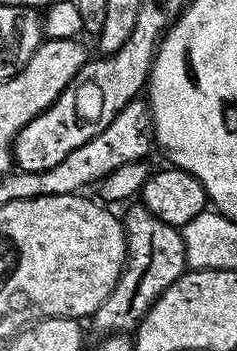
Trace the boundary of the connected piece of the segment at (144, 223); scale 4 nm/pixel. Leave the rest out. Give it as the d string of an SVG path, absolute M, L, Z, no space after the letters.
M139 203L127 206L126 213L122 215L124 234L127 237L127 259L122 275L114 287L114 291L103 301L102 307L92 316L92 323L102 331L101 333L123 332L135 330L137 323L144 317L149 307L160 297L162 291L174 283L186 271L185 245L183 234L173 225L162 223L156 216L151 215L144 205Z

